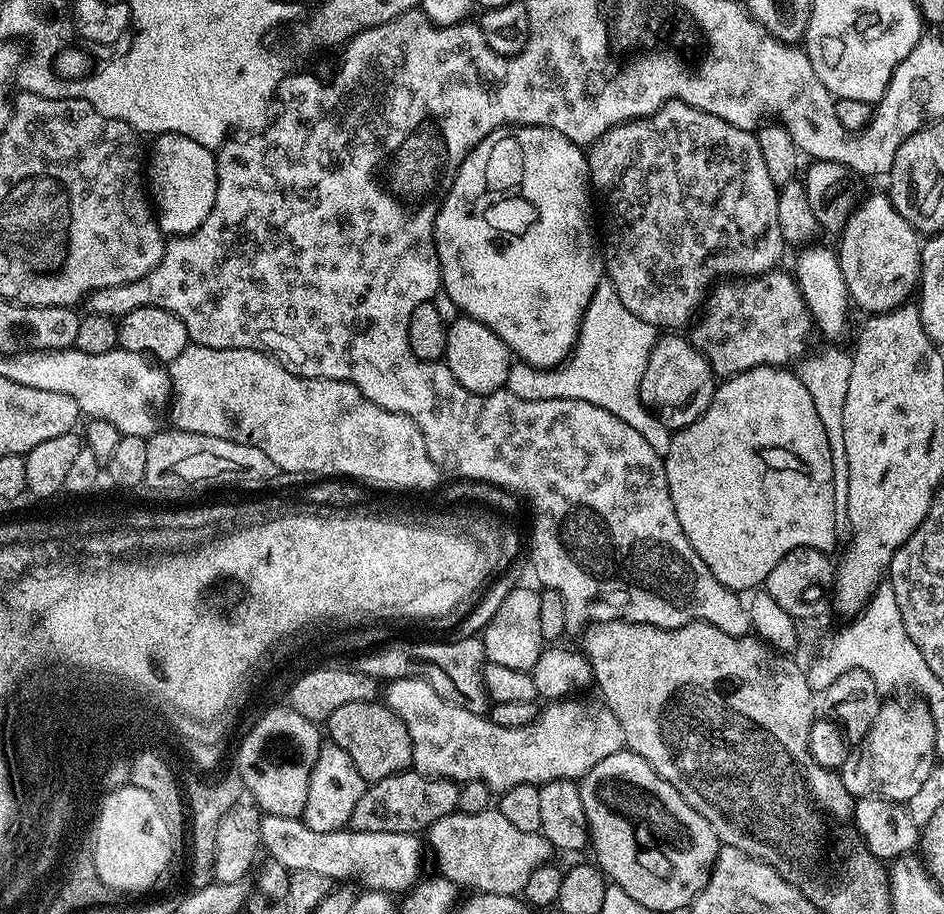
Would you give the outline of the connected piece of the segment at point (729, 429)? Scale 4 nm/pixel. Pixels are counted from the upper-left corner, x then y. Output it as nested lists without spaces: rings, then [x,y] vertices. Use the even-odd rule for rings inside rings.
[[[758,367],[746,370],[737,376],[727,377],[723,382],[717,383],[716,392],[712,395],[710,406],[690,426],[679,429],[670,442],[670,450],[664,455],[664,469],[666,482],[670,486],[670,498],[674,502],[674,510],[678,514],[678,522],[682,522],[682,530],[694,546],[698,558],[706,562],[710,574],[722,582],[732,592],[744,594],[747,588],[756,590],[764,583],[764,579],[790,554],[790,550],[799,548],[817,548],[820,552],[831,553],[836,544],[836,523],[838,517],[834,510],[834,469],[831,461],[829,439],[826,438],[825,427],[822,426],[818,413],[814,410],[813,399],[801,382],[795,371],[783,368]]]

